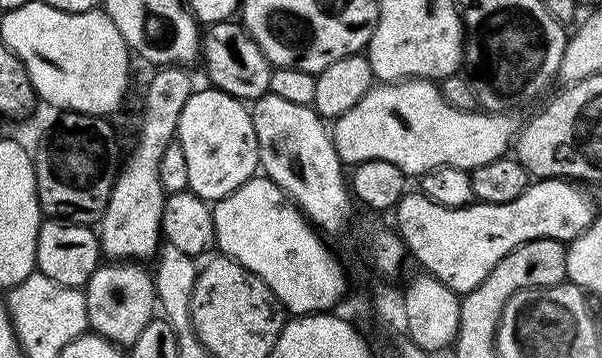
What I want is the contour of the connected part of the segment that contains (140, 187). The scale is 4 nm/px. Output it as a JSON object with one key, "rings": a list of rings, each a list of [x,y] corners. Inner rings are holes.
{"rings":[[[178,65],[159,67],[154,70],[151,82],[147,85],[147,94],[143,97],[143,123],[139,127],[139,142],[131,153],[131,158],[126,158],[125,166],[119,173],[115,182],[115,190],[107,204],[107,210],[103,220],[97,226],[99,234],[99,248],[104,258],[111,261],[134,261],[136,263],[147,263],[158,254],[161,248],[161,230],[163,227],[163,203],[165,194],[161,187],[159,172],[165,155],[165,147],[176,140],[179,132],[179,120],[185,103],[189,103],[193,92],[191,77],[186,68]]]}

